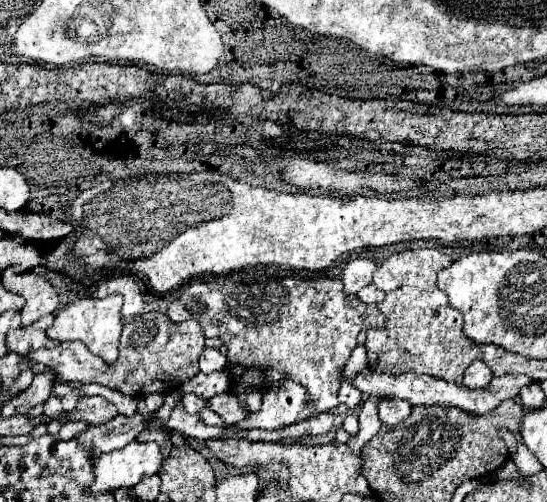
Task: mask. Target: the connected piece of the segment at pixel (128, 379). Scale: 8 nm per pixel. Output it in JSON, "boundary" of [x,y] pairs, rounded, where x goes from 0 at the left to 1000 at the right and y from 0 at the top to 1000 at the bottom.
{"boundary":[[[263,622],[227,645],[219,669],[219,701],[208,725],[183,721],[146,681],[113,681],[99,693],[77,693],[48,713],[99,733],[121,761],[176,761],[194,773],[238,789],[263,789],[271,781],[307,781],[325,773],[336,757],[362,745],[362,709],[373,697],[373,661],[358,637],[318,645],[296,622]]]}

